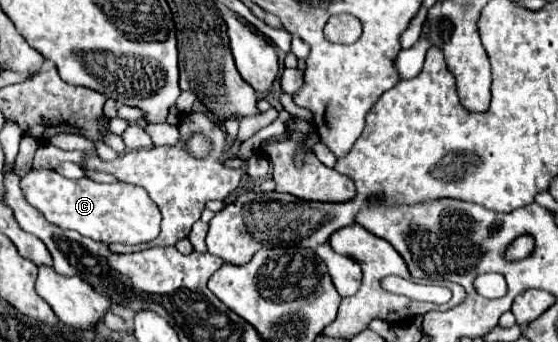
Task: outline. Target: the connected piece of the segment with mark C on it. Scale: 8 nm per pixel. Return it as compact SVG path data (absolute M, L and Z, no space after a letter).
M32 168L26 176L22 176L20 184L26 200L36 210L40 210L46 216L46 220L60 228L76 230L82 236L100 240L104 244L144 244L152 242L160 232L158 206L140 186L124 182L98 184L88 178L68 180L60 176L56 170L46 168Z

